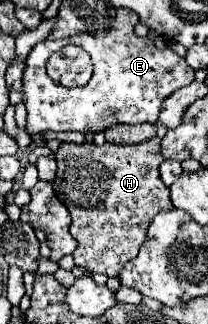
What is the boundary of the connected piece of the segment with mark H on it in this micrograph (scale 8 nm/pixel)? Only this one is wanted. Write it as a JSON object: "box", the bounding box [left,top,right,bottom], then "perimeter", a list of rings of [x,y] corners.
{"box":[53,136,173,276],"perimeter":[[[155,136],[141,144],[117,146],[105,142],[103,146],[97,144],[71,144],[61,142],[55,158],[57,158],[57,176],[53,180],[53,190],[57,198],[67,206],[73,222],[71,222],[71,236],[79,242],[77,250],[73,252],[75,264],[85,266],[93,273],[119,276],[121,268],[133,260],[147,238],[147,228],[155,214],[167,212],[173,208],[169,198],[169,188],[159,178],[159,164],[165,160],[161,156],[161,140]]]}

